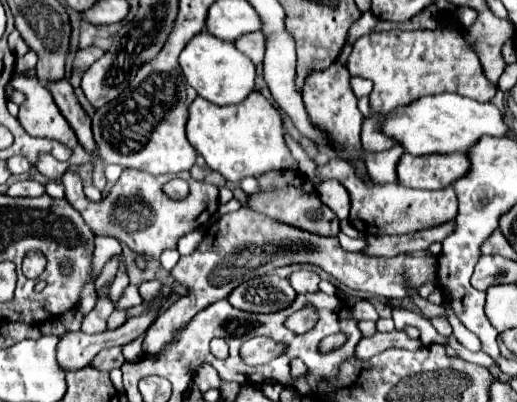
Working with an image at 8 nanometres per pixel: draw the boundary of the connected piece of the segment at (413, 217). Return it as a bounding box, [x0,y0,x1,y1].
[316,156,458,236]

